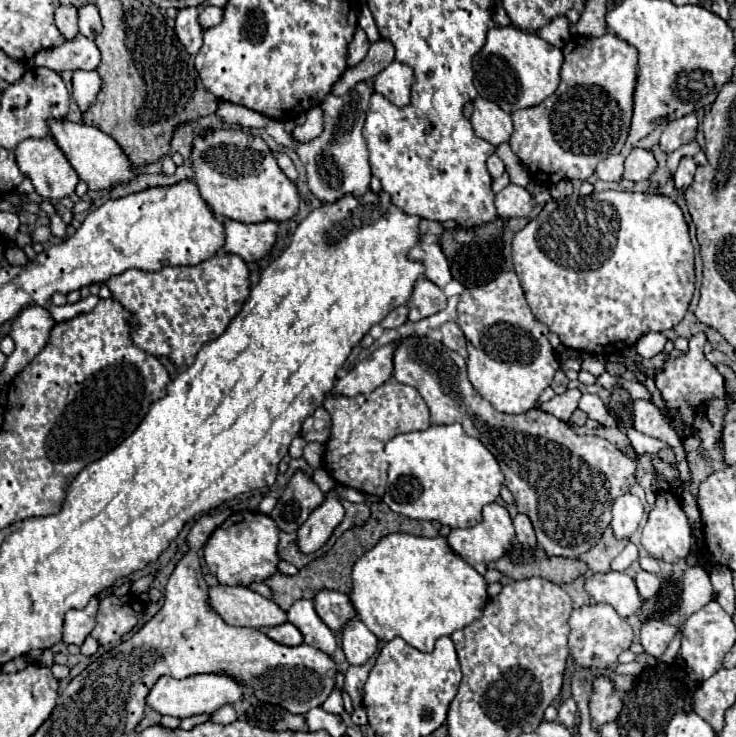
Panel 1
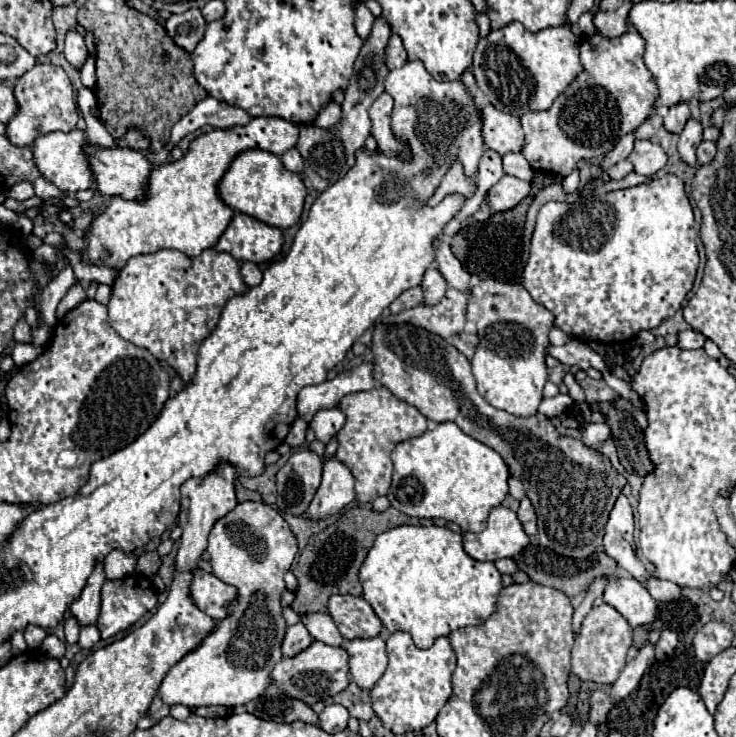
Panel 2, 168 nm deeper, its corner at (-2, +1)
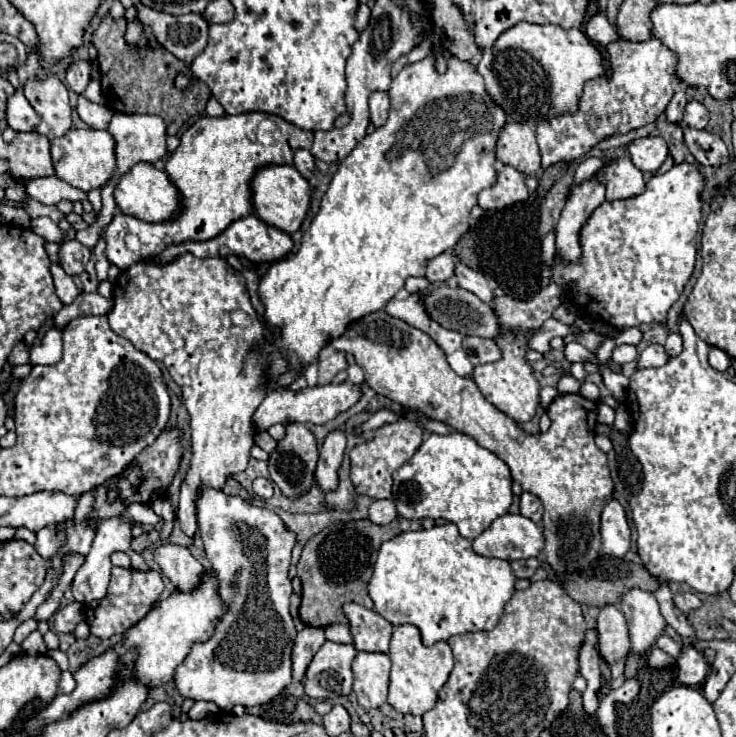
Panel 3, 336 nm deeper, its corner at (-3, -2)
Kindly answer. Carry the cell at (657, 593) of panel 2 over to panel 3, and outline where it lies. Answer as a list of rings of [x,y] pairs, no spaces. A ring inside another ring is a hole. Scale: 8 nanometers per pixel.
[[[677,592],[673,600],[675,600],[675,606],[683,612],[691,612],[691,610],[697,610],[703,606],[703,602],[691,592]]]

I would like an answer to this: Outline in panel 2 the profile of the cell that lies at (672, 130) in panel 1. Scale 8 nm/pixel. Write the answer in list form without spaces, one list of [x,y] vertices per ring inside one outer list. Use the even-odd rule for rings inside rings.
[[[680,103],[678,107],[670,107],[666,113],[666,131],[680,133],[690,117],[692,115],[690,115],[690,109],[686,103]]]

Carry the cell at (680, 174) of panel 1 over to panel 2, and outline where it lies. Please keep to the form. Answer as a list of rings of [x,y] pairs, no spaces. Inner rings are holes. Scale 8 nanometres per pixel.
[[[690,119],[684,127],[684,131],[680,133],[680,141],[678,141],[678,153],[680,153],[680,159],[690,165],[690,167],[696,167],[696,147],[700,145],[702,141],[702,125],[694,119]]]

